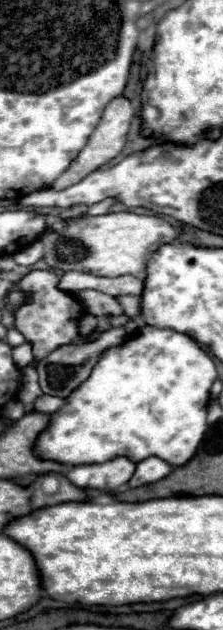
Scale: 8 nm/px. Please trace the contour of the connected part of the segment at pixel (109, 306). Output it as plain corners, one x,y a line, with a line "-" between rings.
87,289
87,291
77,291
75,295
81,299
81,303
85,305
85,309
91,315
99,317
99,315
121,315
123,313
123,309
117,303
117,299
111,297
111,295
107,295
107,293

